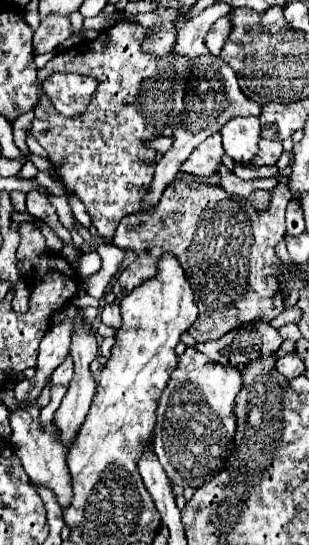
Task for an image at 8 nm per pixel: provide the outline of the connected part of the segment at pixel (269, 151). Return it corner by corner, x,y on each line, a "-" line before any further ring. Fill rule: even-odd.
262,139
258,143
258,147
260,147
260,153
250,165
274,165
278,161
278,157
282,155
282,141

